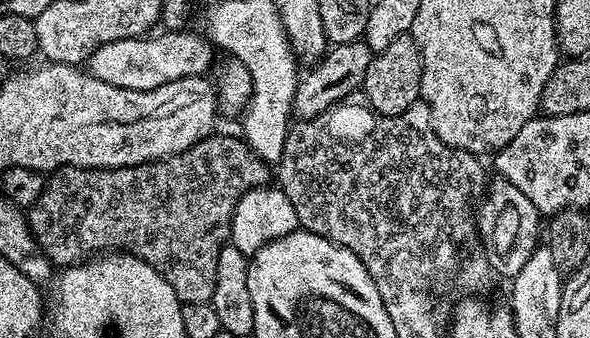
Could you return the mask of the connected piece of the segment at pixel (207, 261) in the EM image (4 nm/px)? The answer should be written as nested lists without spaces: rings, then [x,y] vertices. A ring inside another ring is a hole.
[[[209,135],[203,137],[201,141],[194,143],[194,147],[190,147],[186,151],[175,153],[169,157],[163,157],[160,161],[147,161],[141,165],[127,165],[126,167],[118,167],[117,169],[83,169],[82,167],[70,167],[67,165],[55,170],[45,180],[42,195],[38,195],[38,199],[30,206],[26,213],[28,226],[32,229],[32,234],[38,243],[38,247],[46,254],[53,266],[56,267],[78,265],[82,261],[87,261],[97,255],[103,254],[105,251],[133,253],[135,257],[140,257],[146,263],[150,263],[150,267],[154,267],[154,271],[158,271],[162,275],[162,279],[166,279],[166,283],[170,283],[170,287],[174,287],[174,291],[181,303],[186,301],[190,303],[211,302],[214,295],[214,279],[218,275],[218,255],[222,255],[222,247],[229,244],[232,235],[234,207],[238,207],[238,199],[242,199],[242,195],[247,189],[259,189],[267,186],[270,181],[269,162],[264,161],[254,150],[249,148],[247,141],[241,139],[239,136],[236,136],[237,138],[216,136]]]

